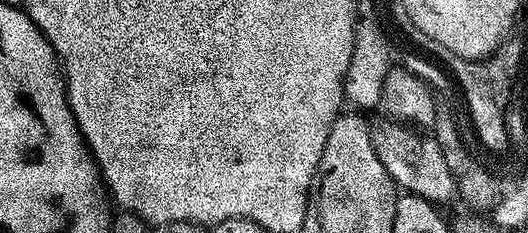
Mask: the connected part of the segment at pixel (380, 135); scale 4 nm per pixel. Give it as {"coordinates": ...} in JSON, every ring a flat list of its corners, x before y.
{"coordinates":[[386,120,372,129,371,139,377,152,377,160,385,164,385,172,395,182,400,191,416,194,425,200,434,202,436,206,446,207,446,202,456,201,457,178,452,174,449,164,445,164,445,156,438,142,422,138,422,133,408,128,394,120]]}

